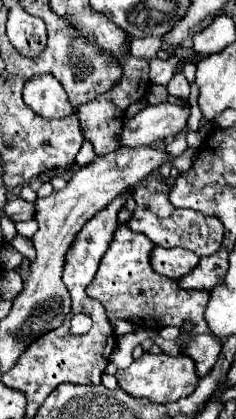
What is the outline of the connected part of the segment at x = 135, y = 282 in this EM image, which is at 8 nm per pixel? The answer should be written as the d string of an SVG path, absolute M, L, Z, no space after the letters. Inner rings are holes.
M119 226L113 234L107 254L101 258L95 278L91 280L91 284L87 288L87 296L95 298L103 304L103 308L107 310L109 322L125 320L139 328L161 330L165 326L181 328L183 322L191 320L195 324L195 328L187 336L183 336L183 340L181 340L181 348L183 348L191 336L209 334L209 328L203 318L203 312L205 312L207 300L209 300L209 292L183 290L175 284L175 280L163 278L161 274L157 274L149 264L153 246L155 244L151 244L151 240L147 240L147 236L139 236L139 232L131 232L129 228Z

